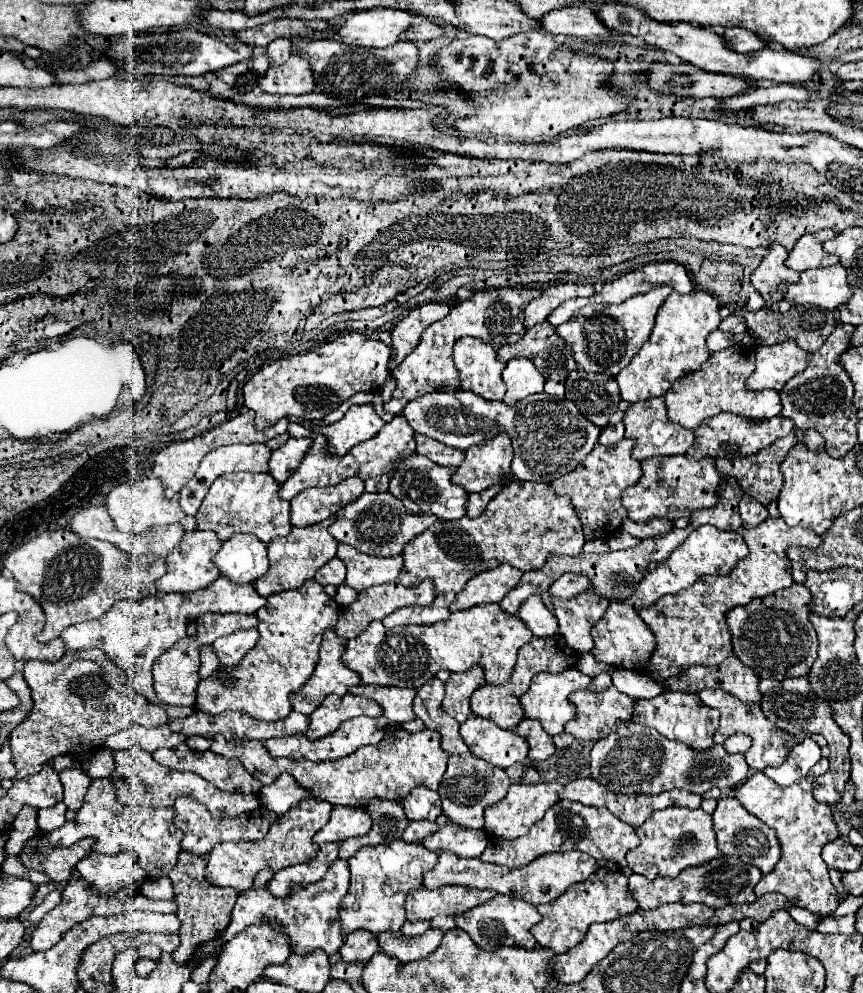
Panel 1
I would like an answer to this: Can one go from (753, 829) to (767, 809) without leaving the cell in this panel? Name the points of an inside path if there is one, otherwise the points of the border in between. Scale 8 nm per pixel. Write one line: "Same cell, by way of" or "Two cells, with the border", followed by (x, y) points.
Two cells, with the border (732, 795), (739, 800), (745, 810), (758, 816), (762, 823), (765, 823), (776, 832), (777, 840), (780, 844), (779, 860)

